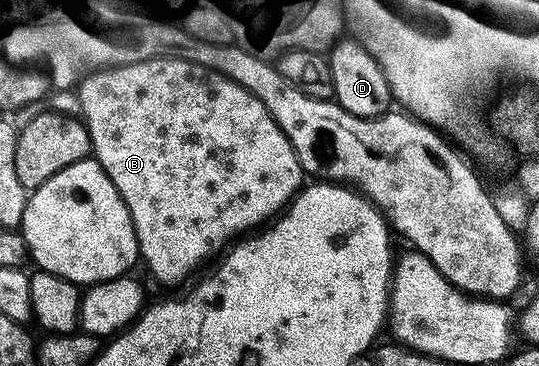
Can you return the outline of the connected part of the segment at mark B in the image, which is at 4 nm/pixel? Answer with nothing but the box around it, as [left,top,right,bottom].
[77,58,305,286]

